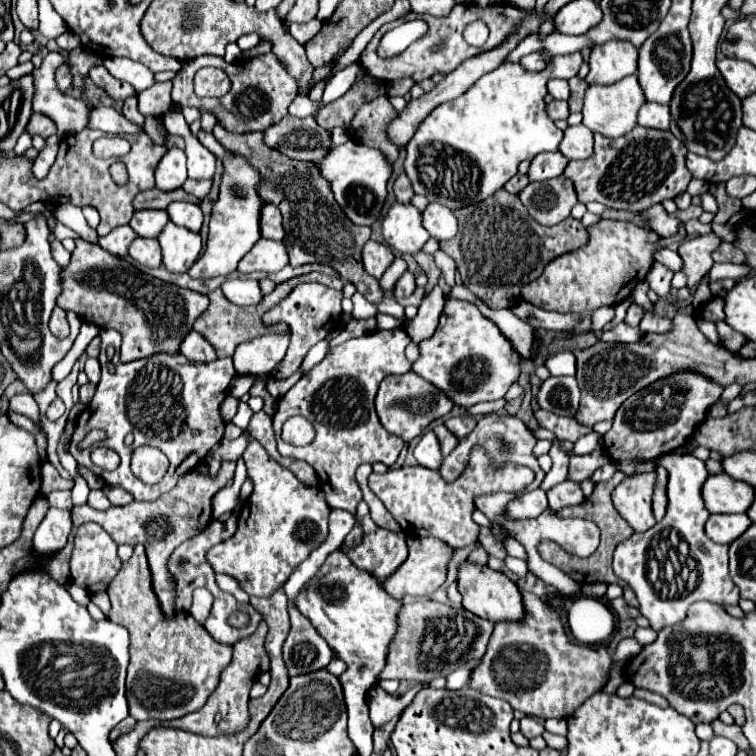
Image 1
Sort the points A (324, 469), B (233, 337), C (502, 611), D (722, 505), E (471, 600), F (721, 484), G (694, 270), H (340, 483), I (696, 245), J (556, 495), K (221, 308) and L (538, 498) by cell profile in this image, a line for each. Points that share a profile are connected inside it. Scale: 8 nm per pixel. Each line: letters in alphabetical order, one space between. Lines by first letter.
A H
B K
C E
D F
G I
J
L

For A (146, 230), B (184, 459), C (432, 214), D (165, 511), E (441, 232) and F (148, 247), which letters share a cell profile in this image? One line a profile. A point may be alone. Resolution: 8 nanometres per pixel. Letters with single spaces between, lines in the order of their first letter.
A
B
C E
D
F

